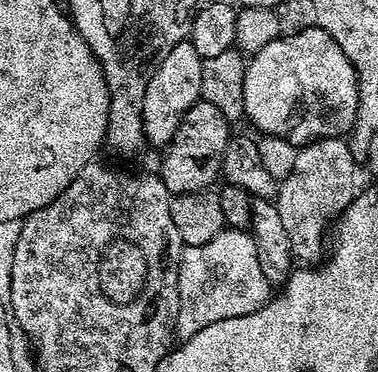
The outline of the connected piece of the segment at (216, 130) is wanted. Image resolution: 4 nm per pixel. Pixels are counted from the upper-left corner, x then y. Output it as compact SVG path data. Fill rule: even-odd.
M200 101L187 110L174 139L162 152L161 177L172 196L208 190L211 182L220 178L225 149L232 134L232 124L217 105Z

